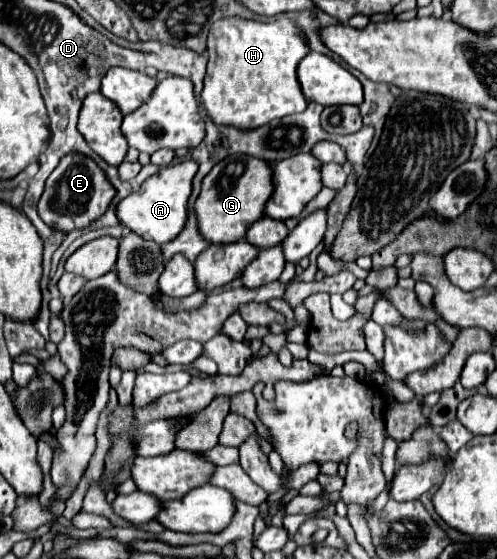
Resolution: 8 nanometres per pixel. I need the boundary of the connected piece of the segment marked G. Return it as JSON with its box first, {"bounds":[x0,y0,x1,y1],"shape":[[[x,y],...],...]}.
{"bounds":[194,154,272,246],"shape":[[[232,154],[224,158],[204,176],[200,196],[194,204],[198,216],[198,230],[202,238],[212,246],[224,246],[242,240],[248,226],[262,218],[264,204],[270,198],[270,194],[272,170],[268,162],[244,154]]]}

